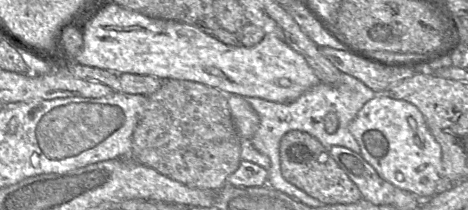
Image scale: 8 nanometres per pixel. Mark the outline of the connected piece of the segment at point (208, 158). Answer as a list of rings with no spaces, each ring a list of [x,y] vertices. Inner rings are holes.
[[[163,80],[160,89],[148,96],[146,110],[133,132],[130,159],[189,187],[222,188],[241,163],[241,137],[232,120],[228,95],[198,82]]]

